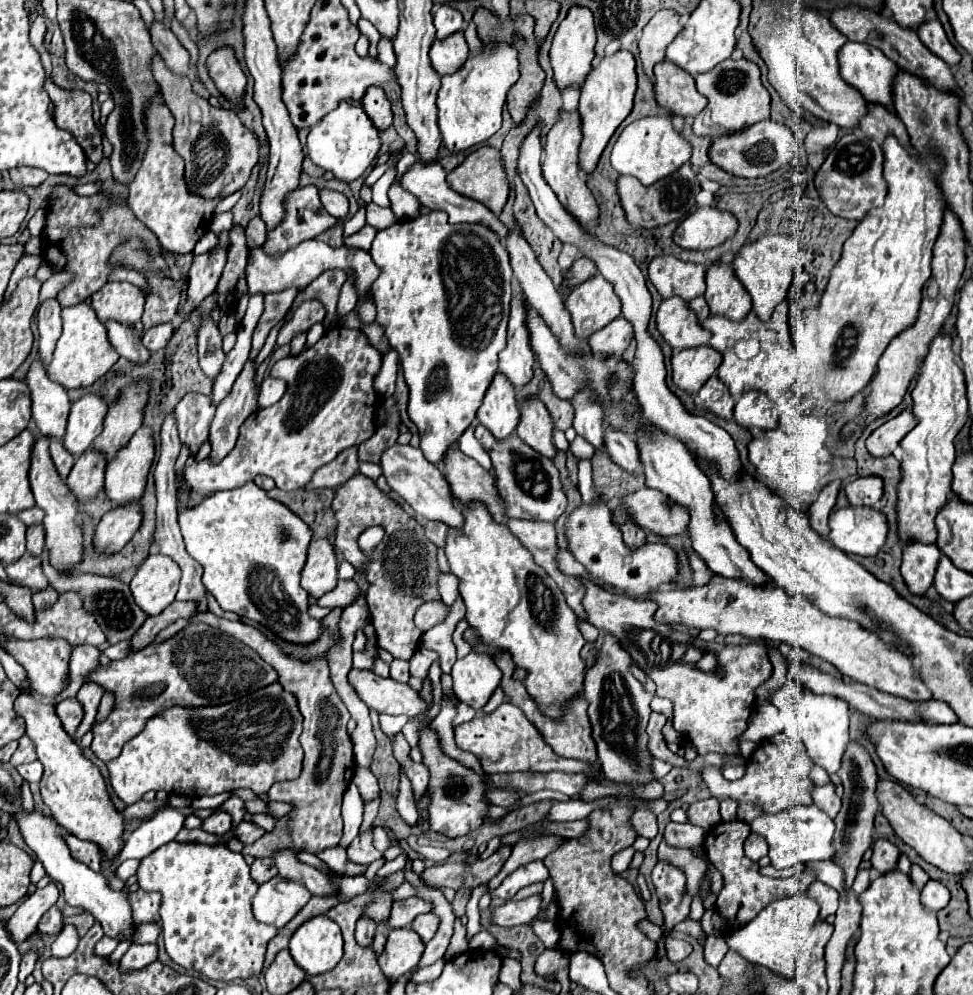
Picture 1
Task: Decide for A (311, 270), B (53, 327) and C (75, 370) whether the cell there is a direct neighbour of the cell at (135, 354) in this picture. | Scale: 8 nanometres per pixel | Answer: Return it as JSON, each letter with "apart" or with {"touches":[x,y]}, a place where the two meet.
{"A":"apart","B":"apart","C":{"touches":[110,342]}}

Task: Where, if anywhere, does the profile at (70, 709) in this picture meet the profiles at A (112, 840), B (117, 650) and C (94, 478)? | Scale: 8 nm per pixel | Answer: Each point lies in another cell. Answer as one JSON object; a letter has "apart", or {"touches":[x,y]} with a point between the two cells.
{"A":{"touches":[61,724]},"B":"apart","C":"apart"}

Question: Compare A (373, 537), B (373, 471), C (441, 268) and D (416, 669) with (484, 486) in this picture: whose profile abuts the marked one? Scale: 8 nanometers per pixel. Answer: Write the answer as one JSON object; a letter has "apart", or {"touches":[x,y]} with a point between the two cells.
{"A":"apart","B":"apart","C":{"touches":[446,450]},"D":"apart"}

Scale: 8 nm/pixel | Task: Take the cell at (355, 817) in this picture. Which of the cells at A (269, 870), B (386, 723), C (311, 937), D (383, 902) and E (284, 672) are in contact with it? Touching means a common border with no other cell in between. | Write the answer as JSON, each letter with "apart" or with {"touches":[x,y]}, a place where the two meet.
{"A":"apart","B":"apart","C":"apart","D":"apart","E":{"touches":[341,812]}}

